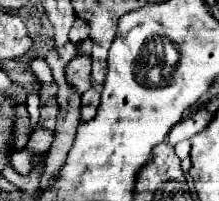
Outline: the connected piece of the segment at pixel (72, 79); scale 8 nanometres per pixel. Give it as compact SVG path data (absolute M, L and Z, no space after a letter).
M85 55L75 57L65 67L65 77L67 77L67 83L77 91L77 95L83 95L93 85L91 83L91 59Z

